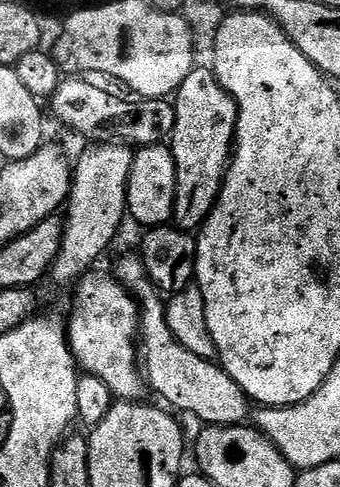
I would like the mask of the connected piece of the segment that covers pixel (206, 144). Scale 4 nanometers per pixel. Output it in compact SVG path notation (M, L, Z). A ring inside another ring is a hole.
M194 68L182 80L174 95L176 123L170 149L176 161L176 199L172 222L181 230L199 231L216 206L216 198L224 186L224 176L234 153L236 141L236 102L222 88L211 69Z

